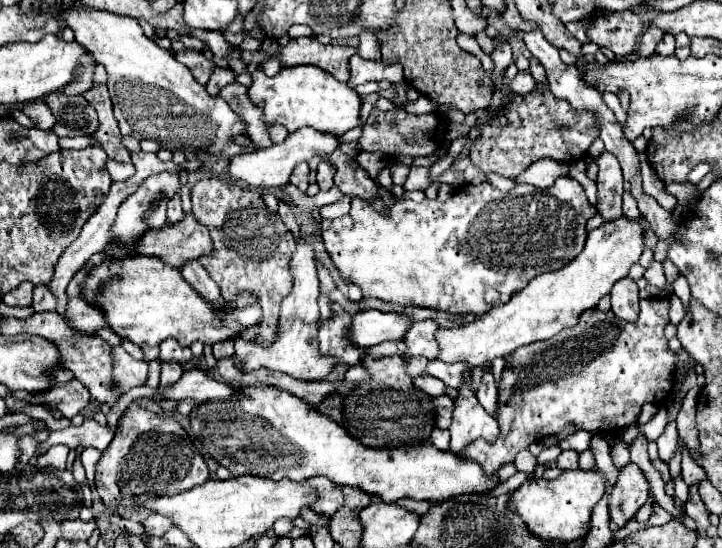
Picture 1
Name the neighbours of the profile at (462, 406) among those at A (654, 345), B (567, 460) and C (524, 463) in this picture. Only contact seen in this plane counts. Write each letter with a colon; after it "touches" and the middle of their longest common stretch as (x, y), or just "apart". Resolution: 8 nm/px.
A: touches (483, 438)
B: apart
C: apart

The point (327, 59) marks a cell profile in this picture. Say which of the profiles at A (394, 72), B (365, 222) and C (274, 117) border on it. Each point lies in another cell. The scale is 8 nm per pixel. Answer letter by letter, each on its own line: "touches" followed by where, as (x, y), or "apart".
A: touches (348, 66)
B: apart
C: touches (320, 68)

